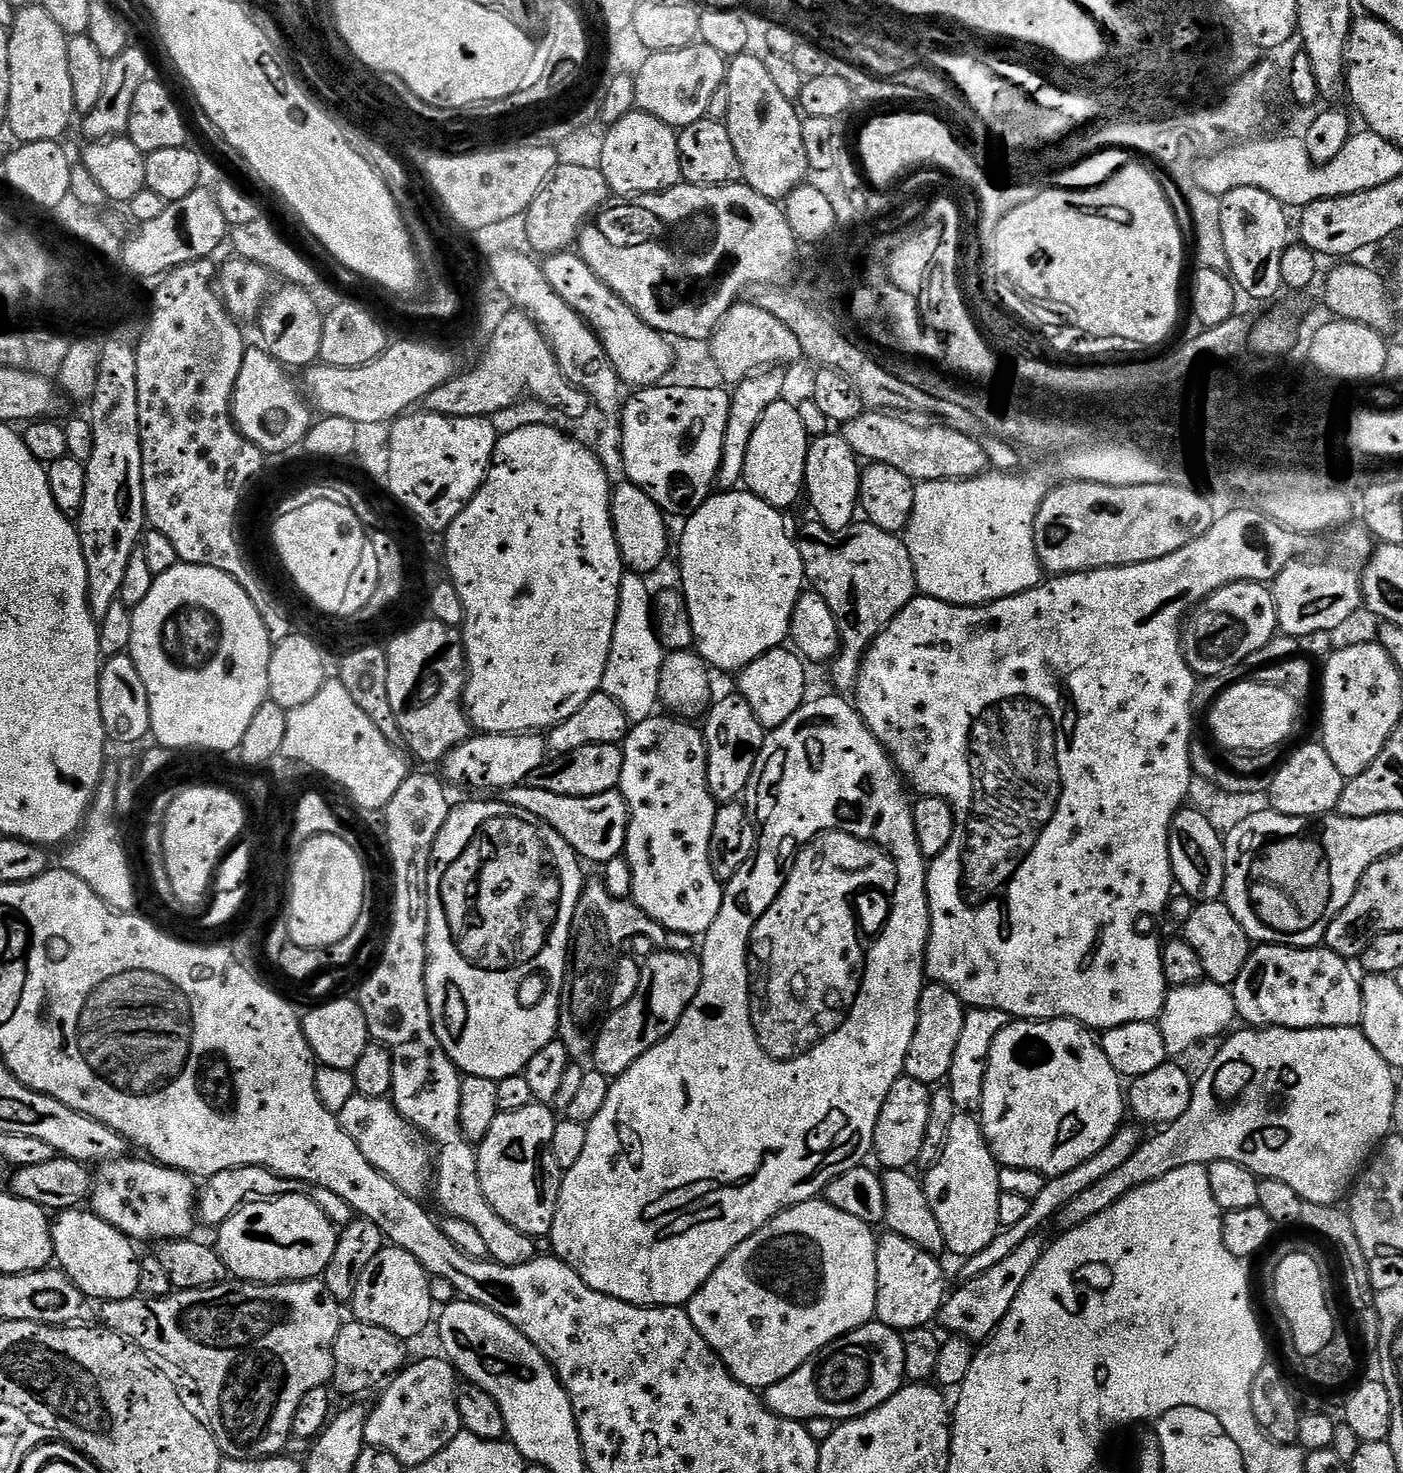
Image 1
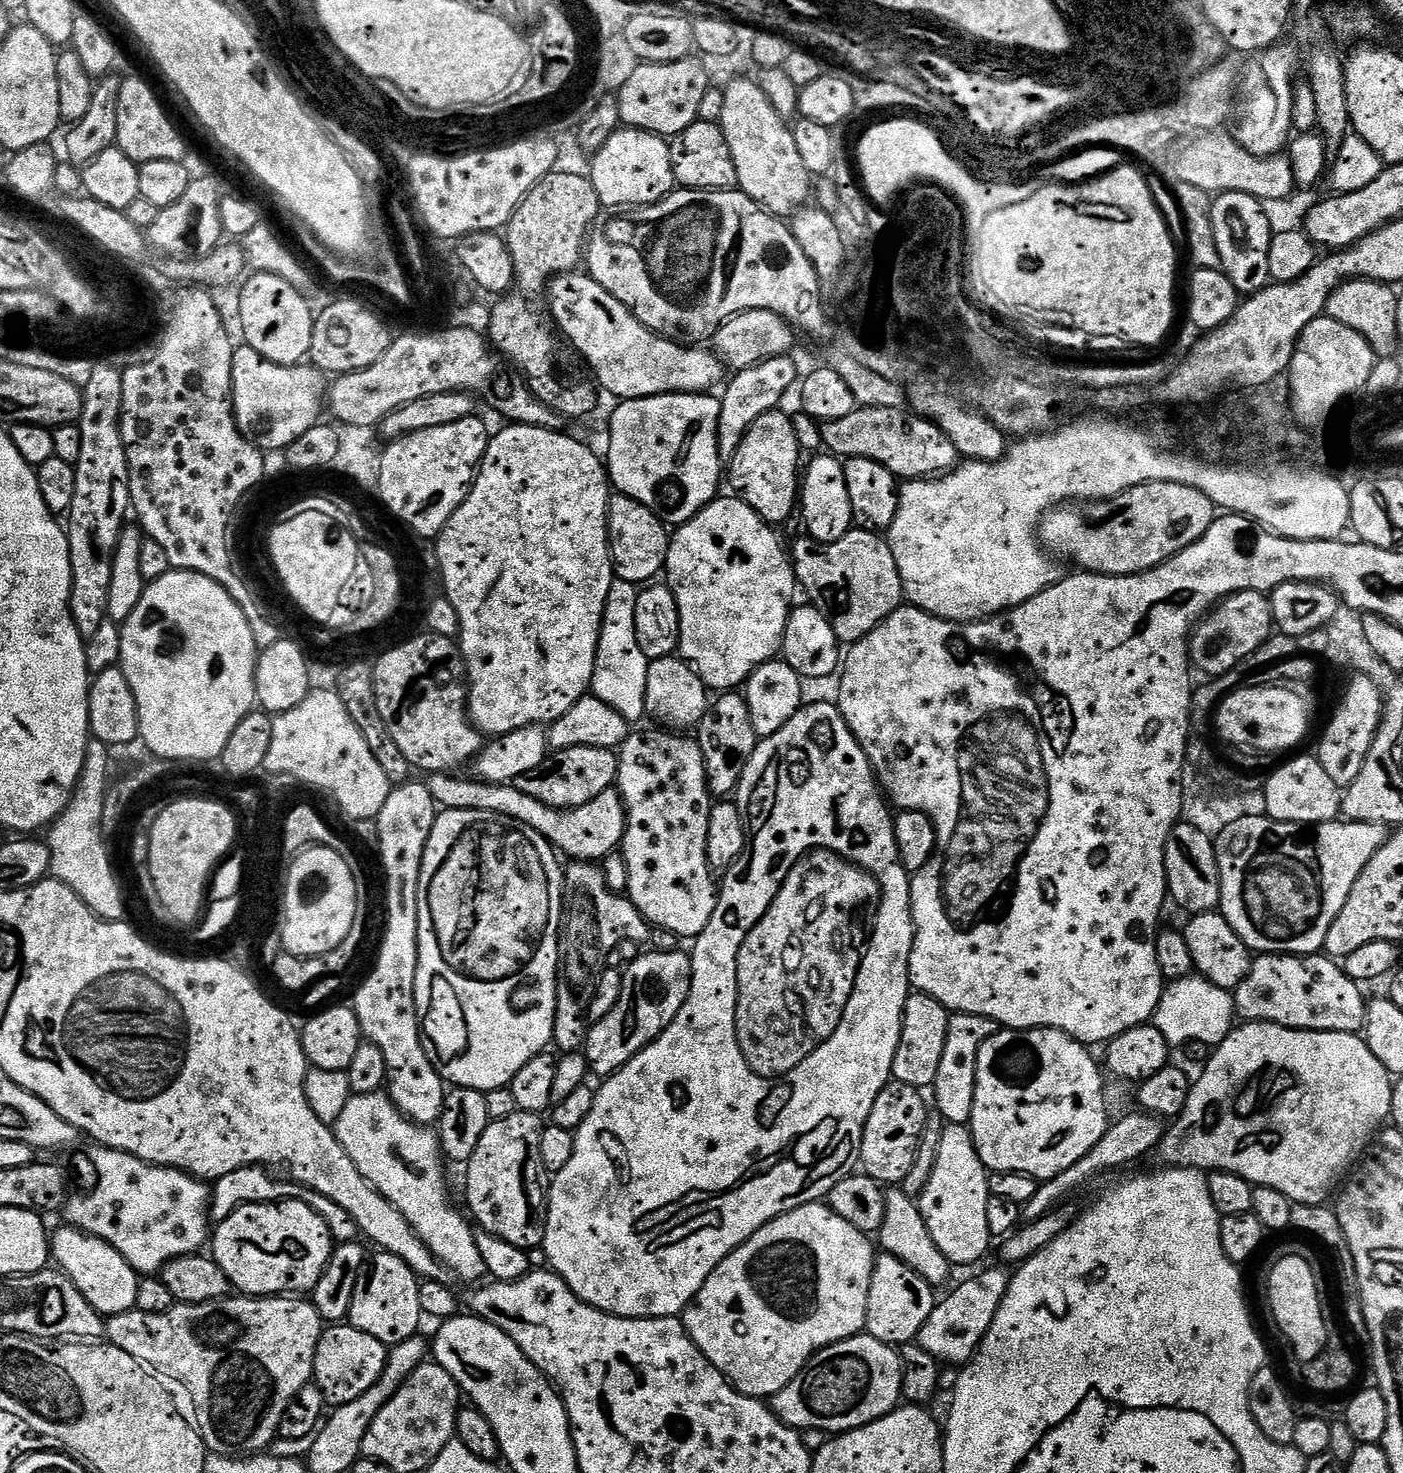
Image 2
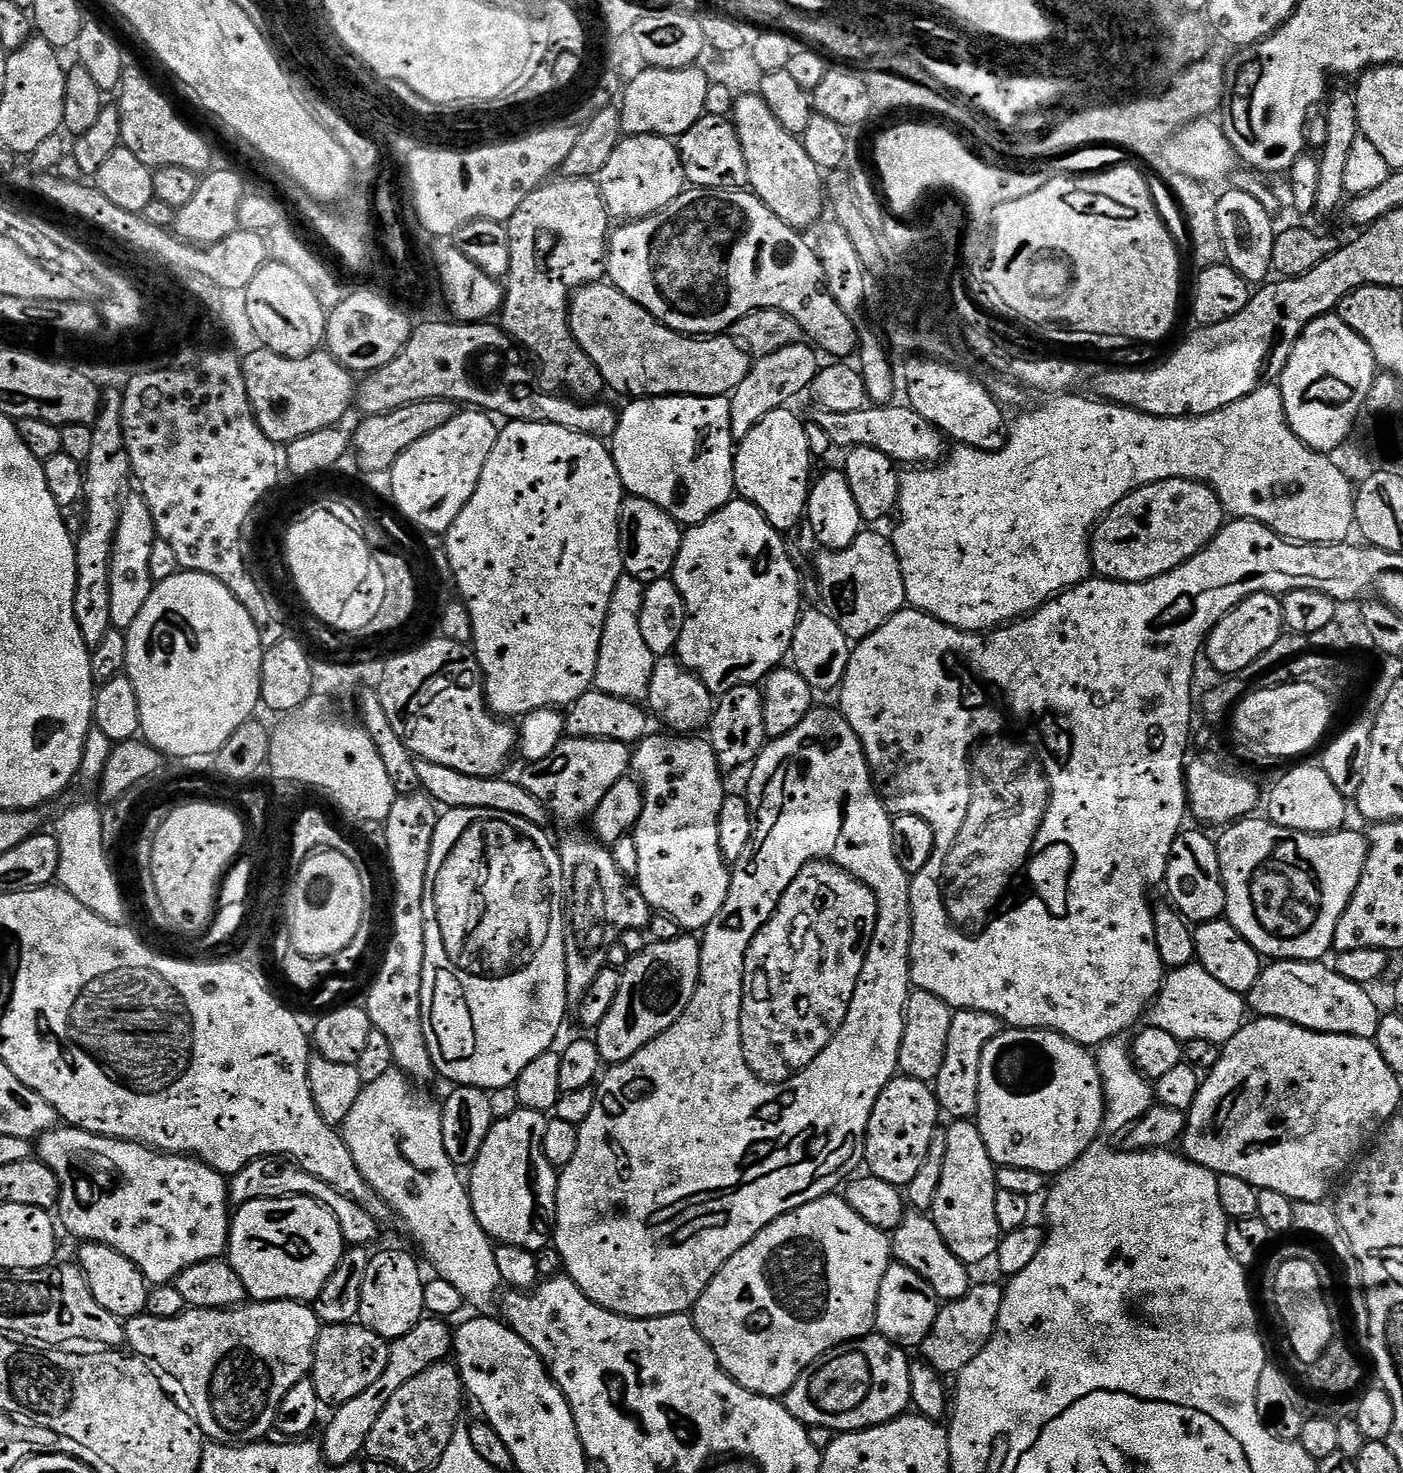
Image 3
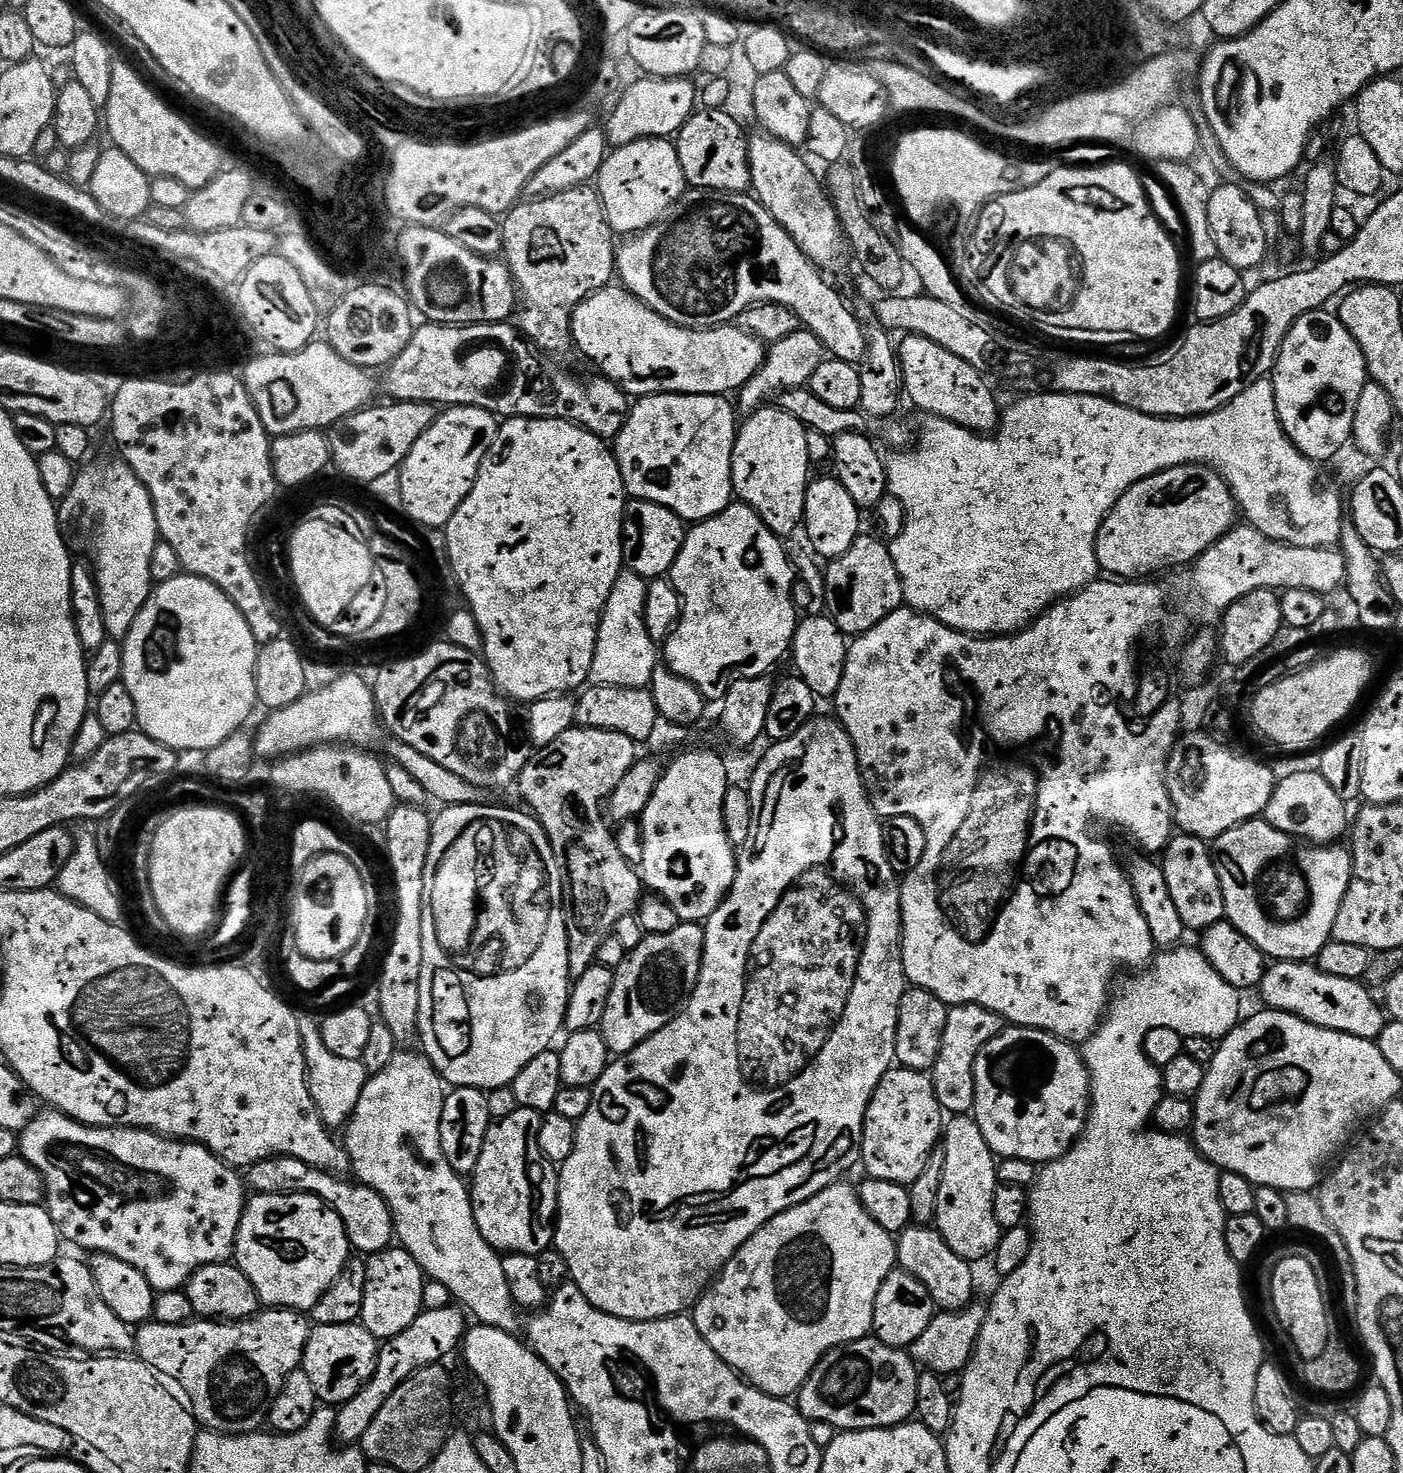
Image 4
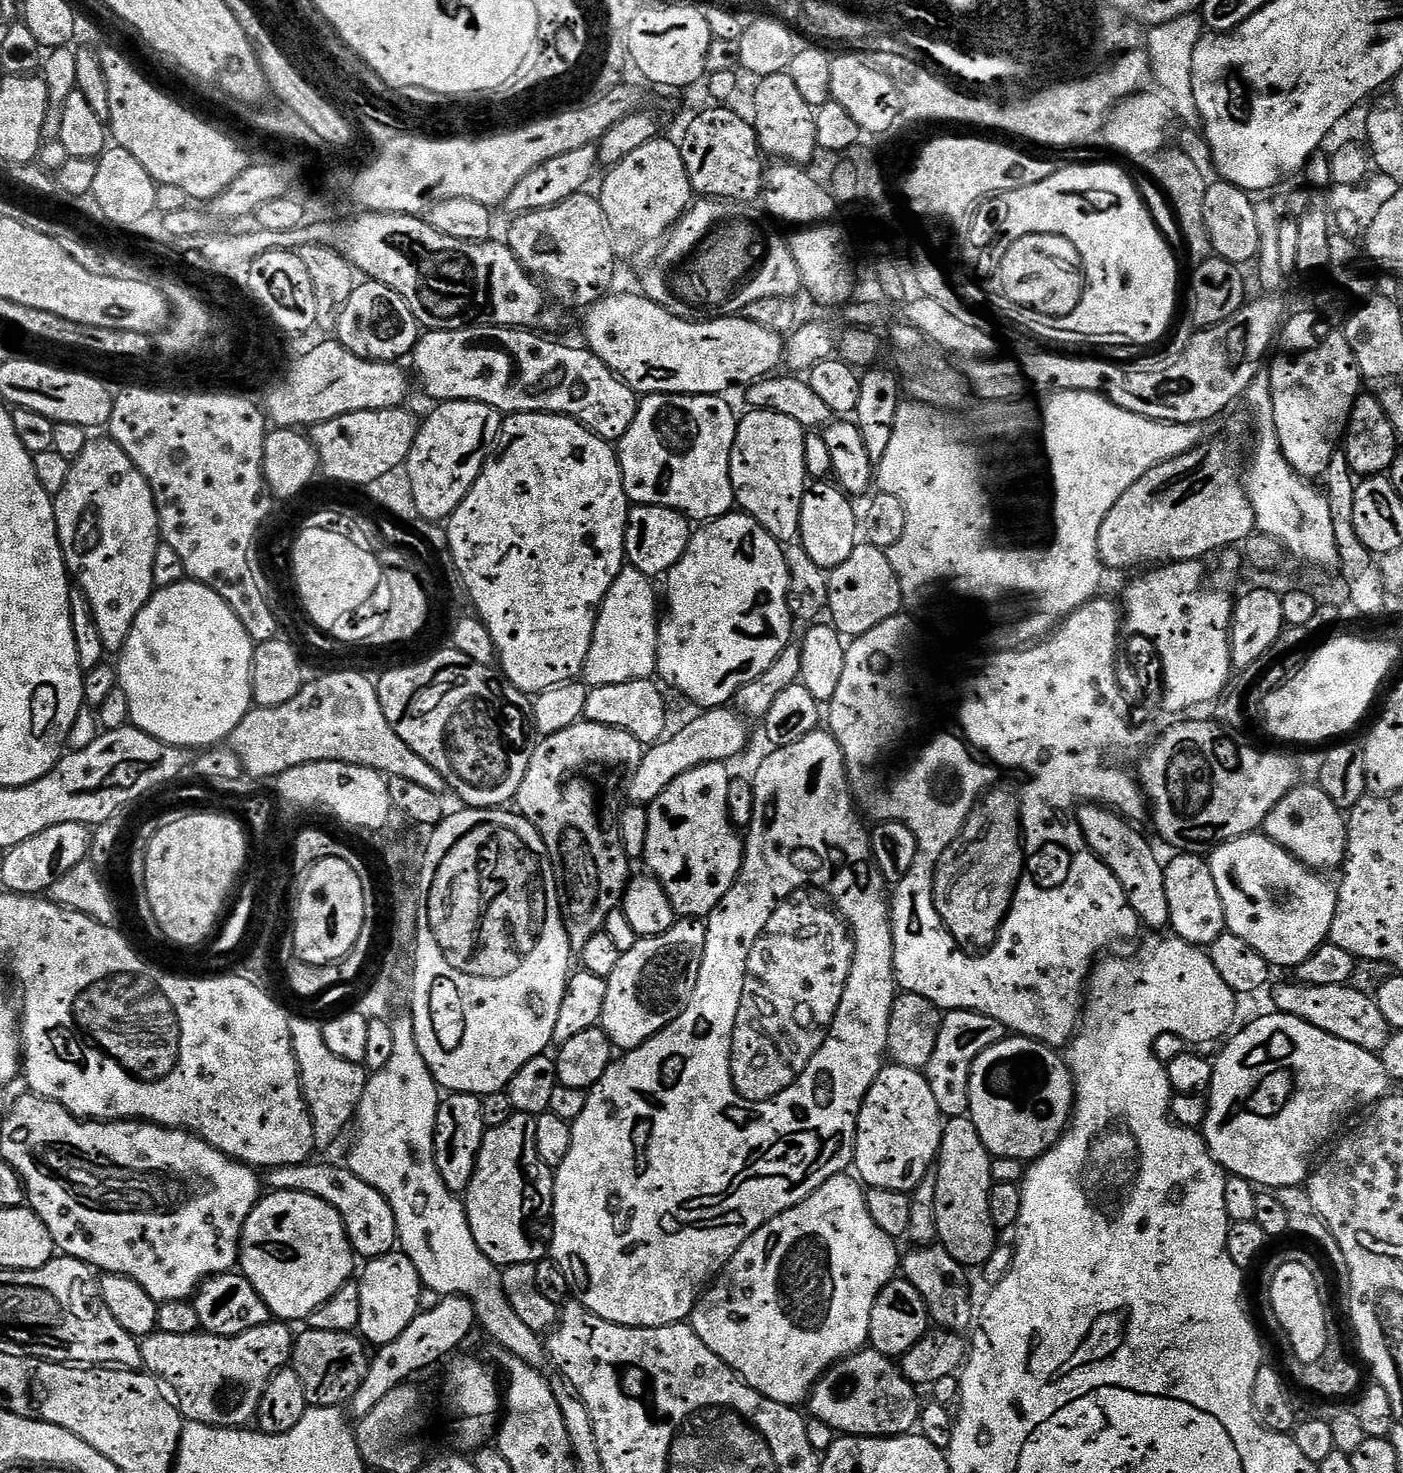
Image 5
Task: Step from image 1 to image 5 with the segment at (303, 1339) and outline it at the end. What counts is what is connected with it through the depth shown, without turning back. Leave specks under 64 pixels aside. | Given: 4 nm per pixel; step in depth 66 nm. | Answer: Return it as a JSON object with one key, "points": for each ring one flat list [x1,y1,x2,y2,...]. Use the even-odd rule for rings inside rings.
{"points":[[269,1322,237,1336,212,1336,203,1330,194,1333,166,1333,157,1330,139,1341,140,1359,143,1367,174,1393,185,1421,208,1424,212,1428,243,1429,255,1421,260,1394,272,1375,281,1368,289,1367,294,1332,288,1328,291,1327,284,1322]]}

